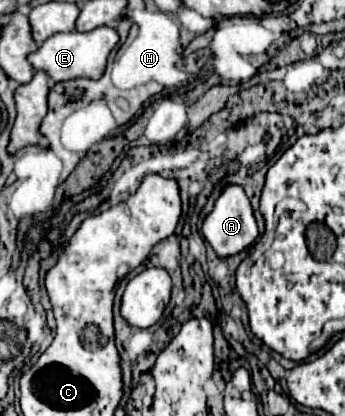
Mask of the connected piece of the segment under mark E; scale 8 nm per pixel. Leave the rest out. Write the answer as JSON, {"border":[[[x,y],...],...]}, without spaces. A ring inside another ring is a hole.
{"border":[[[98,27],[88,33],[80,33],[80,31],[56,33],[56,35],[48,37],[38,51],[30,53],[28,61],[32,63],[32,67],[36,71],[48,73],[56,83],[78,79],[78,77],[98,79],[98,77],[102,77],[102,73],[106,69],[106,59],[110,55],[110,51],[116,47],[116,43],[118,43],[118,33],[112,27]]]}

